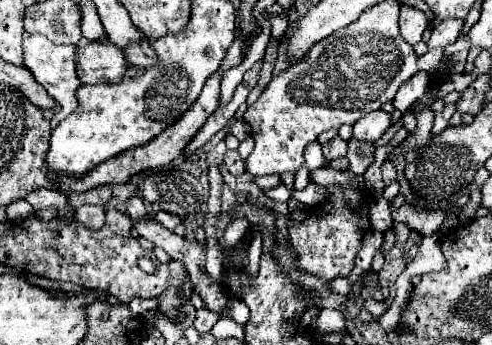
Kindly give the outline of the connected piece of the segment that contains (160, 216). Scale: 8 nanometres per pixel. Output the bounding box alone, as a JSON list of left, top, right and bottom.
[155,211,183,231]

